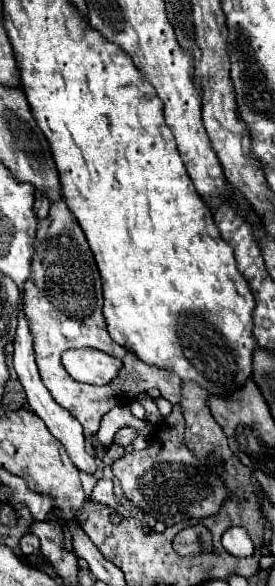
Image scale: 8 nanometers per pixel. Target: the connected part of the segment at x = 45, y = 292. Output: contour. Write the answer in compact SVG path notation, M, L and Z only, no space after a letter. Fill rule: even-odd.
M63 200L53 202L49 218L39 222L33 248L35 248L33 272L31 280L25 284L23 308L31 324L41 380L55 398L55 402L65 410L69 410L85 426L87 434L97 432L99 420L105 414L105 410L111 410L121 402L129 404L135 400L137 394L147 392L151 388L157 388L161 396L171 404L179 404L181 378L177 374L141 362L133 352L129 352L123 346L117 346L109 338L105 328L105 318L101 314L103 294L101 294L101 276L97 264L77 218L71 214L71 210ZM85 346L103 350L123 362L123 370L119 370L117 378L107 386L81 384L73 380L63 368L61 354L65 350L85 348Z

